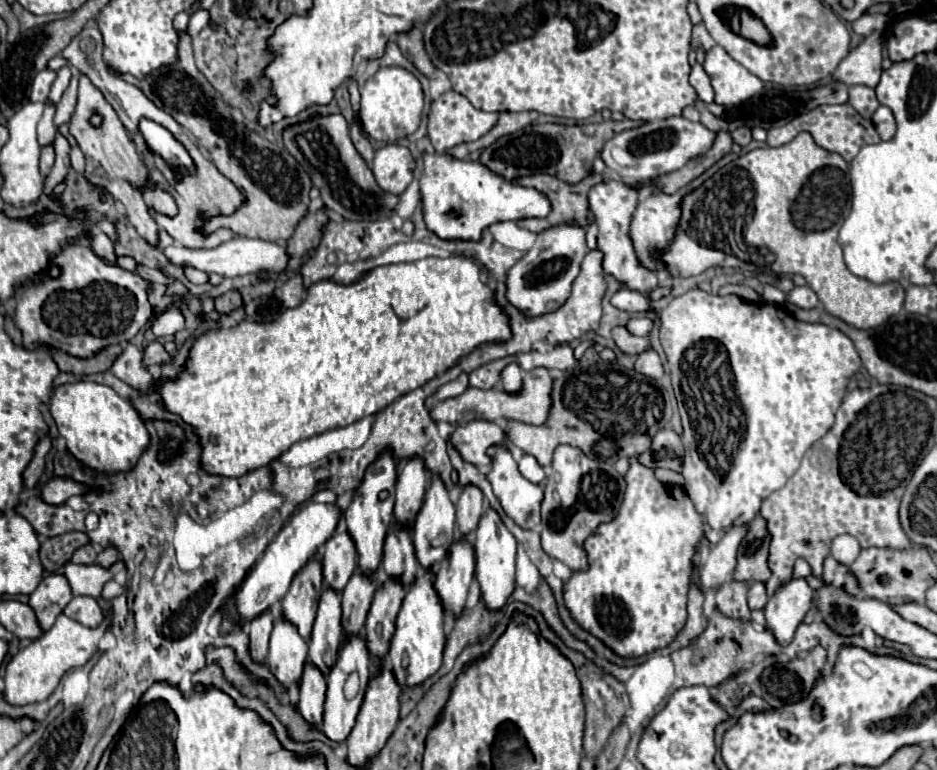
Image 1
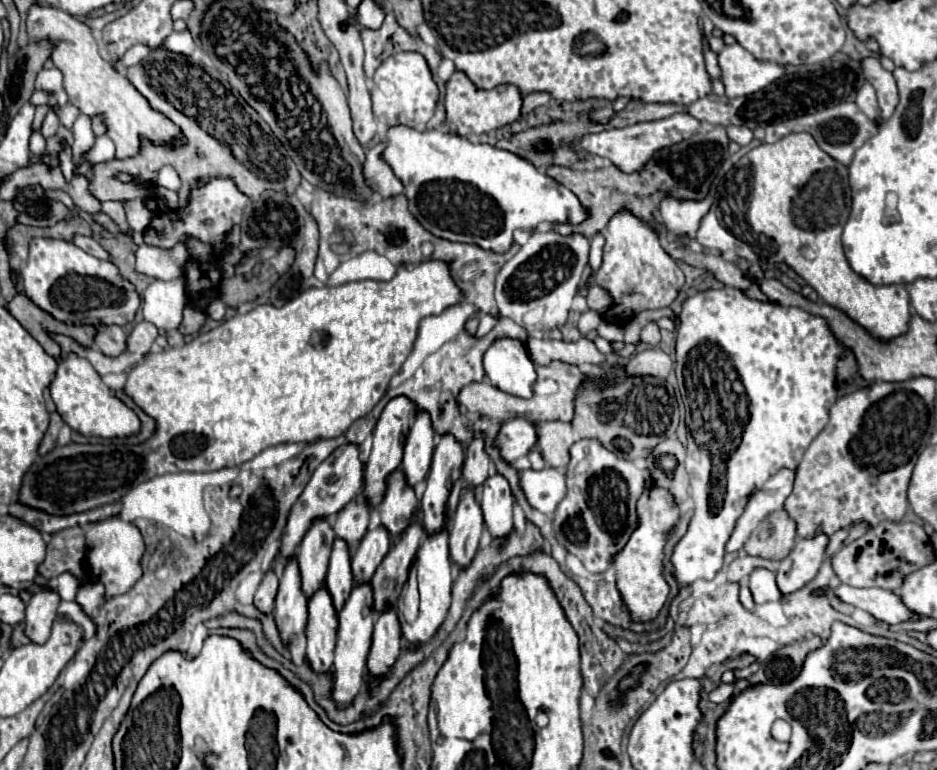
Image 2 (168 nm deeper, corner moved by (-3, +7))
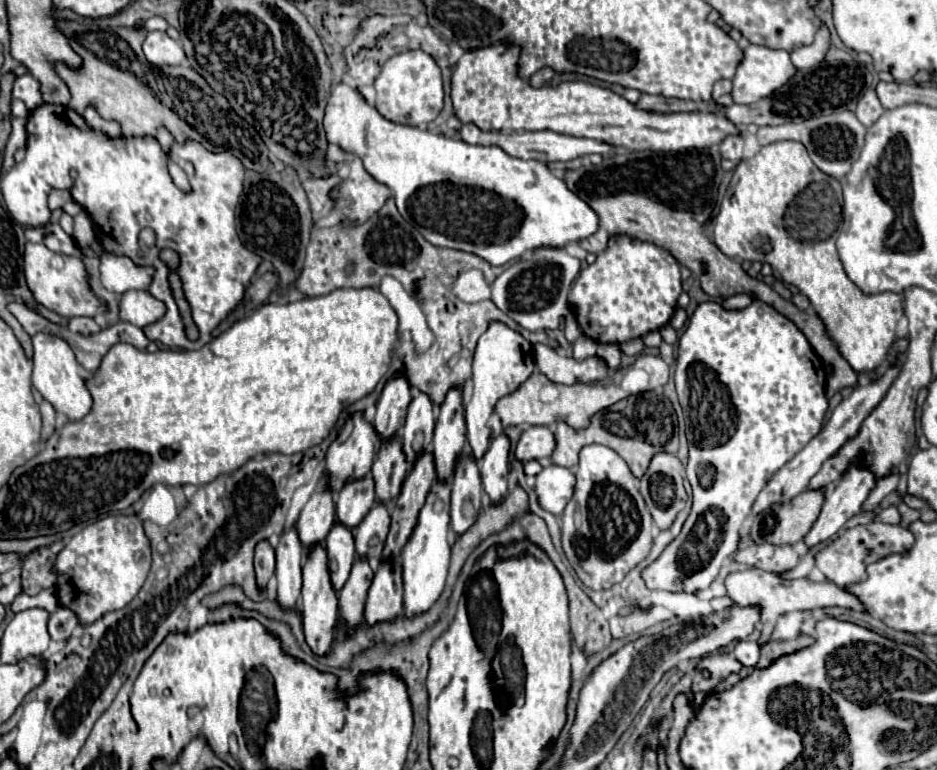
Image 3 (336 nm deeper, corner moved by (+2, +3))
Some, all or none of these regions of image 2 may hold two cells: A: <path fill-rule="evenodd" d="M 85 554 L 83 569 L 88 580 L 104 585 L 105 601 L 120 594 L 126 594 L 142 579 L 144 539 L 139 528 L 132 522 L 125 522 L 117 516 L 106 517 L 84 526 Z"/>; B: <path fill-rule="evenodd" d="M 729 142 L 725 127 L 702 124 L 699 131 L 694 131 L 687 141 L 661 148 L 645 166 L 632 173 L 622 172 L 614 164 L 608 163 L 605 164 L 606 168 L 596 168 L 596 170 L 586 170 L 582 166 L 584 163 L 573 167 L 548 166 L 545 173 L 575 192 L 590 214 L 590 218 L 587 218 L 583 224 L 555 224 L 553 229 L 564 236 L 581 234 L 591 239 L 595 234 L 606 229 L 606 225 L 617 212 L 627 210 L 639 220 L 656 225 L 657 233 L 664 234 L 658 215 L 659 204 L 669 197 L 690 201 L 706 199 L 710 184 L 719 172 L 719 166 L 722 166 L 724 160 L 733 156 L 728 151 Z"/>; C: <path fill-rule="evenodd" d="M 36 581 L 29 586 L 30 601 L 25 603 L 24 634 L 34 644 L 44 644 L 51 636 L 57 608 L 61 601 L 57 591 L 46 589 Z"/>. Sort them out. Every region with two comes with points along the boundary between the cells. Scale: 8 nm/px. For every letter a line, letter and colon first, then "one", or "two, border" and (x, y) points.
A: one
B: one
C: one

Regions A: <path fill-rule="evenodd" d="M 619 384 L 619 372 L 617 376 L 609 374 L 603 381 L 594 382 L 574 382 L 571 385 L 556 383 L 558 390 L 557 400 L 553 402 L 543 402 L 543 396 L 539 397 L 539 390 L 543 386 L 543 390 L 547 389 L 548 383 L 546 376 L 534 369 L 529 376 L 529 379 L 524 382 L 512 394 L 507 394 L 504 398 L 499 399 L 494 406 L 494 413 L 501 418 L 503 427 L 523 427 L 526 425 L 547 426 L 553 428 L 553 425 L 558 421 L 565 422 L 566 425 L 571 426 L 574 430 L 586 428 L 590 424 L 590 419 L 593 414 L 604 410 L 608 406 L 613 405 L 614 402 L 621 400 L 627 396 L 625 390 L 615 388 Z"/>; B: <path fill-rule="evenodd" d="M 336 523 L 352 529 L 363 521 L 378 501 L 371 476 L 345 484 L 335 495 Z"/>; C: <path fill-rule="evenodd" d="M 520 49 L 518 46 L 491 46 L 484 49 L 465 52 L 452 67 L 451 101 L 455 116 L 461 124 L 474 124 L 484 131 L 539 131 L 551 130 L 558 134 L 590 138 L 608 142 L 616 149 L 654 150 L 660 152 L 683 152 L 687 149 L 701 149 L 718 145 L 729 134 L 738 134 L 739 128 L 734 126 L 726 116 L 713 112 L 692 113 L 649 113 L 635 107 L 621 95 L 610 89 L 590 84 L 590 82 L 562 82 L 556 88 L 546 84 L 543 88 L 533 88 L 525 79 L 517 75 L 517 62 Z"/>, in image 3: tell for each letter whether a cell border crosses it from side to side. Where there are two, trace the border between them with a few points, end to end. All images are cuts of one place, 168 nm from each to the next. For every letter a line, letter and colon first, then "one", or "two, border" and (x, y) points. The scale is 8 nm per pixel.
A: one
B: one
C: one

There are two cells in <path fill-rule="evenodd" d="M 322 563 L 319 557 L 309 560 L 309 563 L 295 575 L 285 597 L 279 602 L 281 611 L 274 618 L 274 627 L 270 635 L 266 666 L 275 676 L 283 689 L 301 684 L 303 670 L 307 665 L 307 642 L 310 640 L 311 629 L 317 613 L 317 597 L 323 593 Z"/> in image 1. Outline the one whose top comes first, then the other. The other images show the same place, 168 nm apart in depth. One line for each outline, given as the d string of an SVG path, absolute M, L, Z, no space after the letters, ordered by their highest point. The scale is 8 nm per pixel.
M314 557L295 575L285 597L279 602L281 611L278 615L294 625L306 642L310 640L317 613L317 597L323 591L322 563L319 557Z
M275 615L270 635L266 666L283 689L301 684L303 670L307 665L307 642L297 628Z

